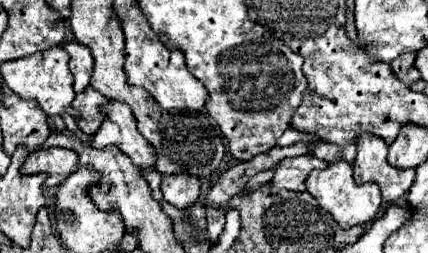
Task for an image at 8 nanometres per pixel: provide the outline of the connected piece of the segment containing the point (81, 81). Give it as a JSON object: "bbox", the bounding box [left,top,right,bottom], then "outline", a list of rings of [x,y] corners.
{"bbox":[62,41,94,93],"outline":[[[70,41],[70,43],[64,43],[62,45],[68,55],[70,55],[70,71],[74,75],[74,91],[80,93],[88,87],[90,83],[90,73],[92,73],[92,67],[94,67],[94,59],[88,51],[88,47],[84,47],[82,43],[78,41]]]}

